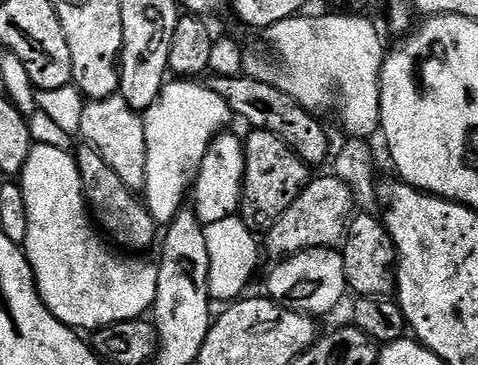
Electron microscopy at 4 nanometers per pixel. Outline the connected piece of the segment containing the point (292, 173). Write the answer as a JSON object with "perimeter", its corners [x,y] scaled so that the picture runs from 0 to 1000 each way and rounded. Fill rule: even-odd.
{"perimeter":[[[542,353],[527,356],[521,367],[525,370],[510,384],[513,468],[500,584],[519,622],[533,633],[554,633],[607,570],[609,553],[646,501],[651,463],[584,370]]]}

